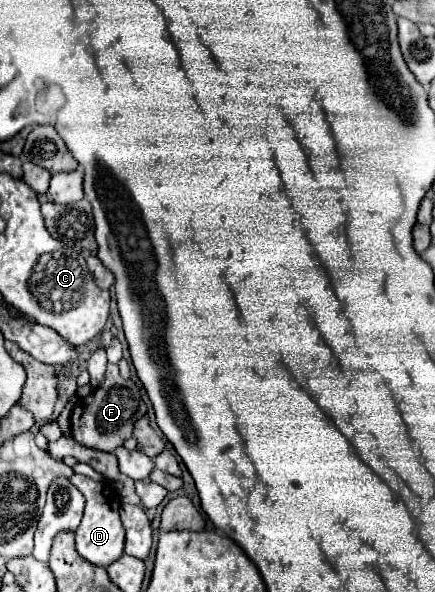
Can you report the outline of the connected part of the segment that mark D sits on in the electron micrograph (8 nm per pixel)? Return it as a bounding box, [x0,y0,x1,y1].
[70,474,124,566]

